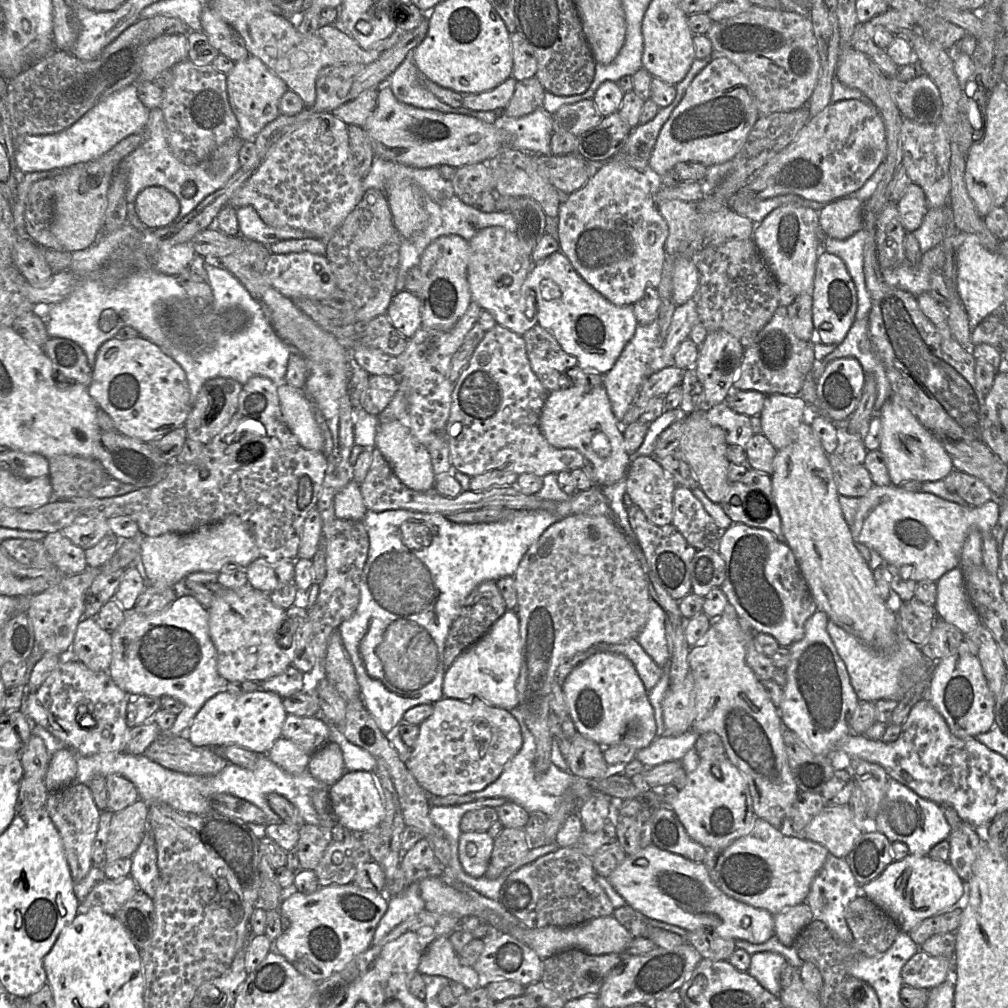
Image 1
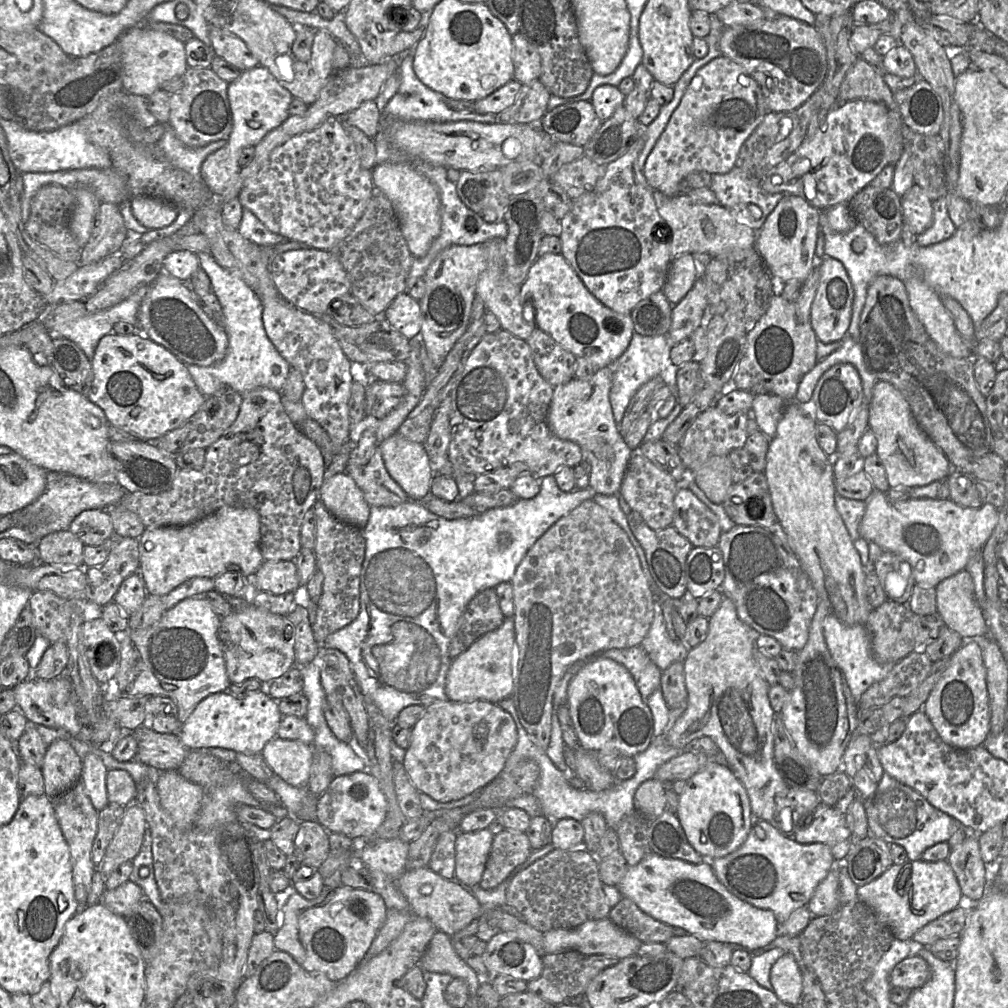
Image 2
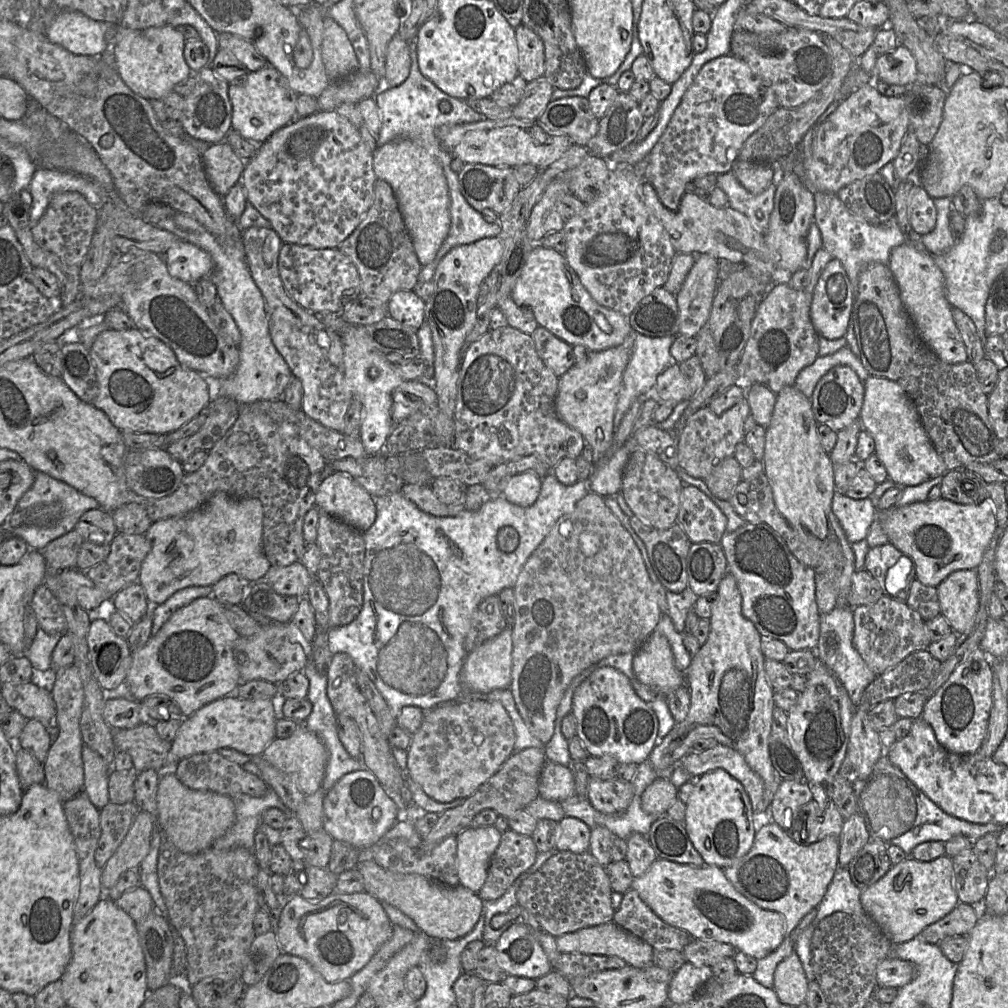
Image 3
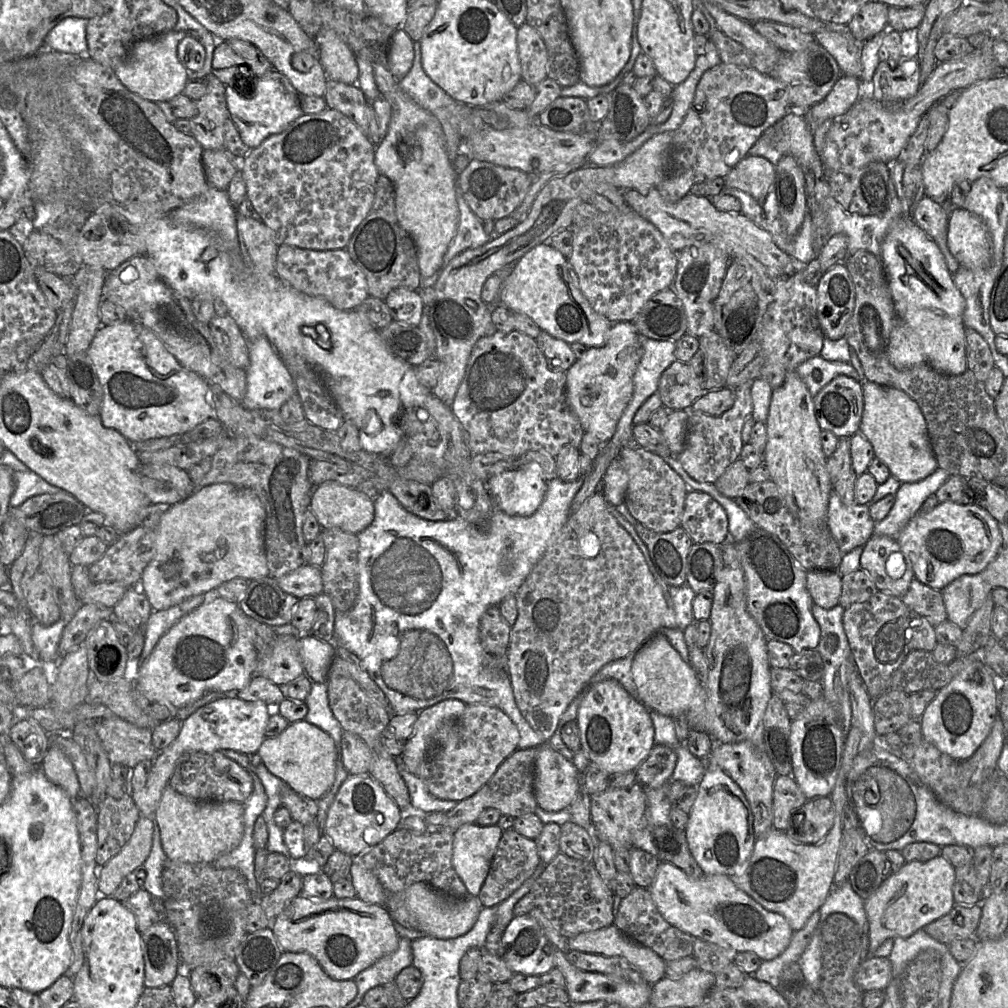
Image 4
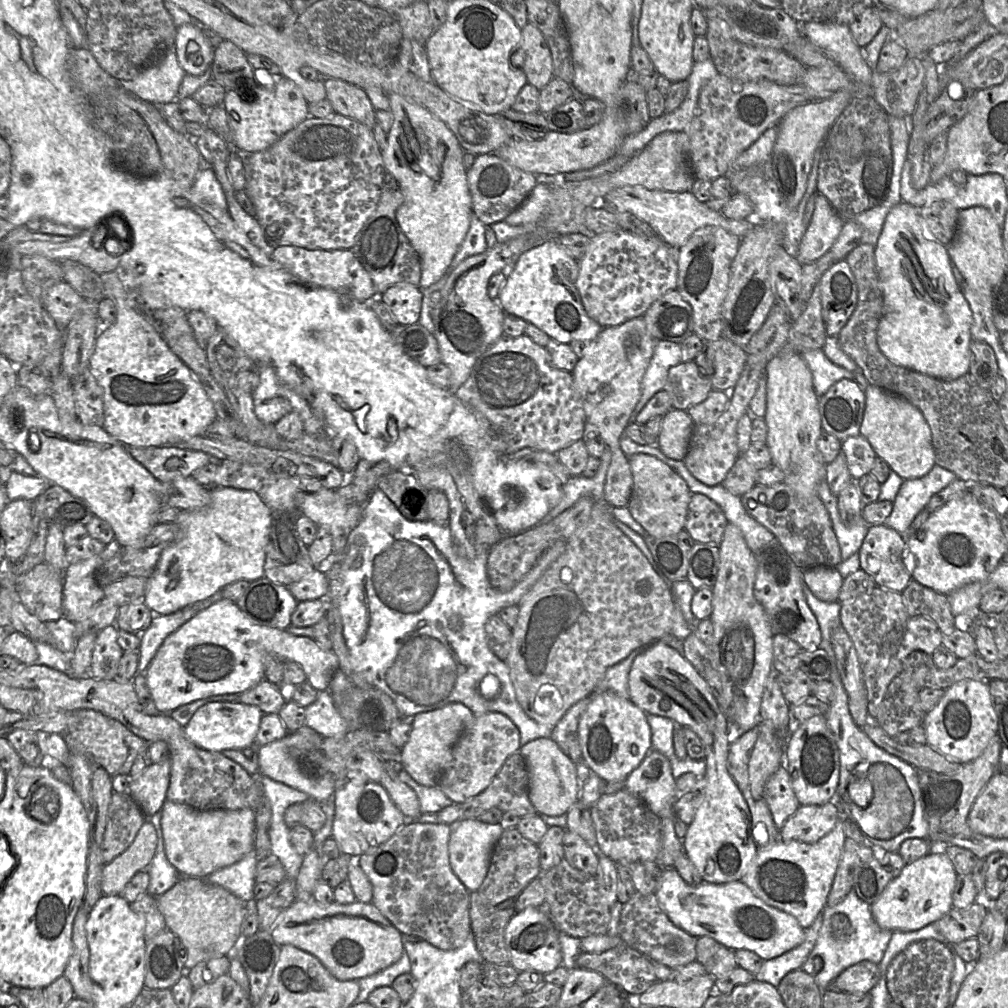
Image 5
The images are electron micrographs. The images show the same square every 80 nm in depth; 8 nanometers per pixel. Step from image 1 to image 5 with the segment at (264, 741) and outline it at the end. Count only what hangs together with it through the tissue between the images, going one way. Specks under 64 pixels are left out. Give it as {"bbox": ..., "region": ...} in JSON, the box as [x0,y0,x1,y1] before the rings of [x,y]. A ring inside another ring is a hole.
{"bbox":[130,701,263,816],"region":[[[217,701],[198,708],[184,727],[187,738],[196,746],[213,752],[243,750],[254,745],[263,712],[240,701]],[[169,758],[152,763],[141,774],[130,780],[130,795],[145,816],[161,810],[170,783],[171,762]]]}

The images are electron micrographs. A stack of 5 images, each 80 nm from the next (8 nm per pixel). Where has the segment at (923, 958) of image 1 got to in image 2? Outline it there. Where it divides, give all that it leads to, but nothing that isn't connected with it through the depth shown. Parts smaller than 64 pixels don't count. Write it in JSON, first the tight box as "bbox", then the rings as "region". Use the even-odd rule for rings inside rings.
{"bbox":[890,956,931,990],"region":[[[909,956],[896,964],[890,975],[894,987],[914,990],[922,987],[931,978],[927,962],[920,956]]]}

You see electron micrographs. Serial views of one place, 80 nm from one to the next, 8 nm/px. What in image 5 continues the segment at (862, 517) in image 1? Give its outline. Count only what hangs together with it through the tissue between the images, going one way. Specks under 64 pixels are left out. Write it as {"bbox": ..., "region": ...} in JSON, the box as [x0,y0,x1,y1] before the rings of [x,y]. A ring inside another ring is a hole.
{"bbox":[906,492,1007,595],"region":[[[970,492],[955,496],[931,513],[919,529],[908,535],[906,545],[912,557],[912,579],[944,595],[966,584],[985,580],[1002,561],[1007,550],[997,516]]]}

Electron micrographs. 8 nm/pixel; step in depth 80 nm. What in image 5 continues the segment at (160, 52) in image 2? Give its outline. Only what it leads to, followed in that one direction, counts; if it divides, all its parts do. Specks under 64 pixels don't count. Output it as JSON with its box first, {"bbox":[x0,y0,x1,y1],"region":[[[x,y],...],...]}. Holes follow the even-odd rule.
{"bbox":[120,47,185,104],"region":[[[169,47],[157,55],[135,78],[120,83],[142,100],[162,104],[176,100],[185,75],[173,47]]]}

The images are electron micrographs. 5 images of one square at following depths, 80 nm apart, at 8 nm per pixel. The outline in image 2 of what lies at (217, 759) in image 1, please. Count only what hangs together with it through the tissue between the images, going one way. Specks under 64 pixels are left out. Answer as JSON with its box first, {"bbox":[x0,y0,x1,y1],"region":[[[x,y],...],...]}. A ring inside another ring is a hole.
{"bbox":[132,724,189,771],"region":[[[148,724],[132,731],[138,748],[135,759],[159,771],[175,770],[189,753],[177,733],[155,732]]]}

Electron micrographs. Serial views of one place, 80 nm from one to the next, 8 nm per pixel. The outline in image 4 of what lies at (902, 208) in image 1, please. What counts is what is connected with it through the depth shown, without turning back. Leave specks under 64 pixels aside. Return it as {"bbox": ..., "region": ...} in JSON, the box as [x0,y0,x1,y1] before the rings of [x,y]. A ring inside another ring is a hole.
{"bbox":[912,195,950,241],"region":[[[924,195],[918,202],[912,219],[933,241],[947,240],[950,207],[934,202]]]}

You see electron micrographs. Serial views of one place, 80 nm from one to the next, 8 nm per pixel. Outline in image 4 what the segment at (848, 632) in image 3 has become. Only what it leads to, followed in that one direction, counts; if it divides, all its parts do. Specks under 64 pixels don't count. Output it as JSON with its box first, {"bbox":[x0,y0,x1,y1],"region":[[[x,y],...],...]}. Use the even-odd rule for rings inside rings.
{"bbox":[812,603,857,736],"region":[[[813,603],[812,614],[820,626],[820,641],[816,648],[824,664],[823,696],[840,711],[844,733],[847,736],[851,727],[852,707],[849,694],[849,680],[857,670],[852,651],[843,627],[843,613],[845,608],[839,603],[831,609],[825,609]]]}

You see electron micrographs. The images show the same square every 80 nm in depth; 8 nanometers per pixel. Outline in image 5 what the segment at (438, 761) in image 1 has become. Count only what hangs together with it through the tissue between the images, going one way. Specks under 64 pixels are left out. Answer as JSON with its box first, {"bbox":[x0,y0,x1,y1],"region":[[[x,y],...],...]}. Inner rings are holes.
{"bbox":[436,712,520,803],"region":[[[501,712],[476,715],[472,725],[462,733],[454,745],[451,764],[440,775],[436,786],[454,803],[464,803],[482,792],[491,783],[506,759],[519,751],[520,747],[520,731],[507,715]]]}

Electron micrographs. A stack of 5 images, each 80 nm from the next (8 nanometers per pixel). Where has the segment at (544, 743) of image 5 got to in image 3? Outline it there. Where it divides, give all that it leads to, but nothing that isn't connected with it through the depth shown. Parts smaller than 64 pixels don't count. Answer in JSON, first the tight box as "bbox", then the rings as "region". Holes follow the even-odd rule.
{"bbox":[538,761,575,803],"region":[[[546,761],[540,773],[538,793],[541,798],[557,803],[573,796],[575,781],[568,766]]]}

